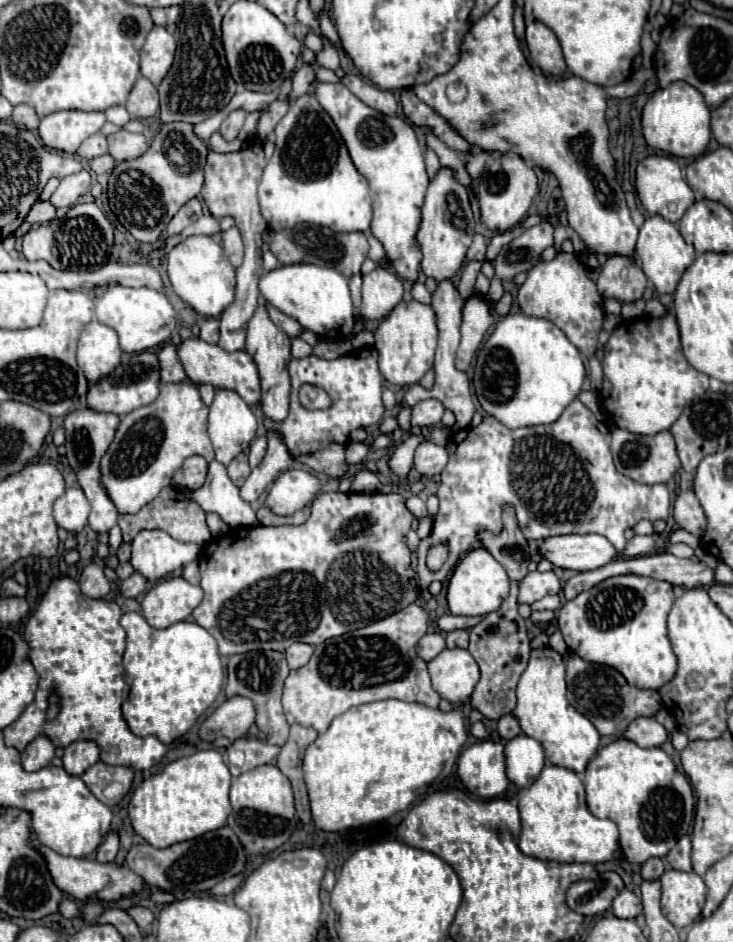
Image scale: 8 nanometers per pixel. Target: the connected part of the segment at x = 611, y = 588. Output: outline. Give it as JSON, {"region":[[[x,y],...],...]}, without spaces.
{"region":[[[635,574],[613,576],[593,586],[591,590],[581,592],[575,600],[565,602],[565,606],[561,606],[559,610],[557,622],[571,652],[579,654],[587,662],[607,664],[619,670],[631,686],[657,690],[663,684],[667,684],[677,670],[677,656],[673,654],[667,638],[667,616],[673,600],[675,600],[673,586],[669,582],[647,576],[635,576]]]}

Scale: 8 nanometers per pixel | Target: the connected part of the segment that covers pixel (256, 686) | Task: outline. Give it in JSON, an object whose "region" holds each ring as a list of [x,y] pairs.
{"region":[[[267,650],[267,652],[245,652],[245,654],[235,654],[229,658],[229,680],[225,686],[225,696],[245,696],[255,702],[255,726],[267,736],[267,742],[275,746],[283,746],[289,736],[289,722],[285,720],[283,708],[281,708],[281,692],[283,692],[283,682],[289,674],[289,666],[285,662],[283,652]]]}

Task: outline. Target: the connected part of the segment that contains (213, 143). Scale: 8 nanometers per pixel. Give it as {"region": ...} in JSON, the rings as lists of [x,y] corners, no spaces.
{"region":[[[217,132],[217,134],[213,134],[213,136],[209,138],[209,146],[211,146],[211,150],[221,152],[221,154],[227,154],[227,152],[239,152],[239,150],[243,150],[243,142],[241,142],[241,140],[225,142],[225,140],[223,140],[223,136],[221,136],[219,132]]]}

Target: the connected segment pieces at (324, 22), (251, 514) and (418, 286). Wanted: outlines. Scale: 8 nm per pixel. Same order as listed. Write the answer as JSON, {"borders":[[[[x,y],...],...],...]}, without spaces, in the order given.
{"borders":[[[[323,12],[321,14],[321,36],[323,38],[327,38],[327,40],[331,40],[331,44],[339,44],[339,36],[337,36],[337,28],[335,28],[335,24],[329,20],[329,16],[327,16],[327,12]]],[[[217,460],[209,462],[205,484],[197,490],[187,490],[185,498],[195,500],[205,512],[219,514],[231,528],[259,524],[255,510],[241,500],[239,488],[227,476],[227,468]]],[[[416,282],[412,286],[412,296],[417,301],[424,304],[431,304],[431,294],[426,289],[425,285],[419,282]]]]}

